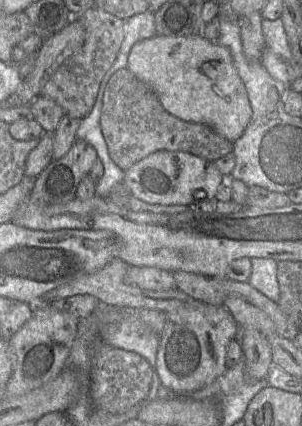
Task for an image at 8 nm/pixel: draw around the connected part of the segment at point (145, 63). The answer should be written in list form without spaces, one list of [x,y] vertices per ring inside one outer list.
[[[202,34],[155,35],[141,40],[131,49],[127,69],[152,89],[170,114],[208,125],[231,142],[242,136],[251,120],[248,92],[231,51]]]

